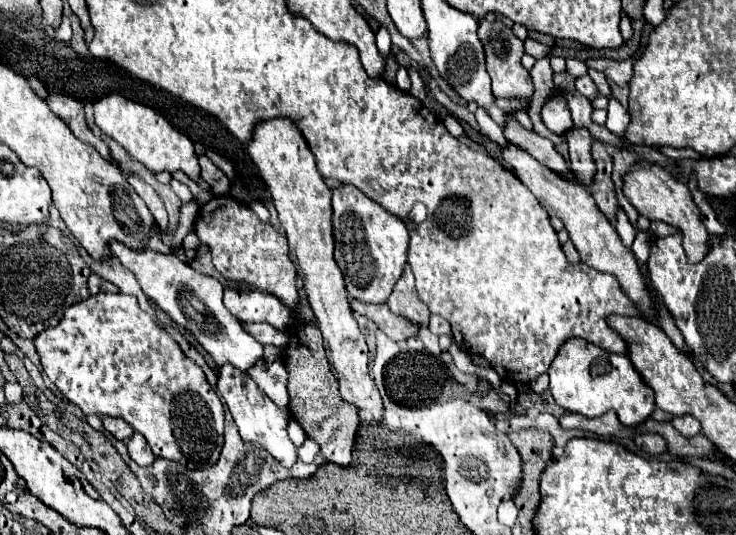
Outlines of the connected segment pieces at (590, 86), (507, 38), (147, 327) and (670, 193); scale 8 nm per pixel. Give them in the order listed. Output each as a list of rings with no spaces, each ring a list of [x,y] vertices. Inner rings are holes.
[[[580,76],[580,78],[576,78],[574,86],[576,86],[576,90],[578,90],[582,96],[586,96],[586,98],[594,98],[594,96],[598,94],[594,82],[592,82],[588,76]]]
[[[480,20],[478,36],[482,38],[482,44],[486,50],[486,66],[488,66],[490,78],[492,78],[492,94],[498,98],[510,98],[510,100],[516,98],[516,100],[520,100],[522,106],[528,108],[532,102],[534,84],[532,84],[530,72],[520,64],[520,60],[524,56],[524,42],[518,36],[514,36],[514,32],[500,20],[494,20],[494,22]]]
[[[98,292],[88,300],[68,306],[62,322],[54,328],[46,328],[32,342],[44,374],[84,414],[124,418],[146,438],[156,456],[176,460],[188,470],[208,468],[218,460],[224,444],[224,406],[220,398],[208,384],[202,368],[182,352],[178,342],[166,330],[140,310],[136,296]]]
[[[632,164],[632,168],[624,174],[622,178],[624,186],[624,194],[630,200],[630,204],[644,216],[648,216],[650,220],[660,220],[666,224],[676,226],[682,234],[684,234],[684,250],[688,256],[690,264],[700,262],[706,256],[706,240],[708,240],[708,232],[700,220],[700,212],[692,202],[690,190],[686,184],[678,182],[678,178],[674,178],[668,170],[660,168],[660,166],[638,166]]]

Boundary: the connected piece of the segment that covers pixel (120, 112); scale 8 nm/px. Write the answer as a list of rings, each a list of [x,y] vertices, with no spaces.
[[[112,92],[94,104],[94,120],[96,120],[96,126],[104,134],[108,134],[118,144],[122,144],[136,160],[140,160],[152,172],[182,170],[194,182],[200,180],[200,166],[198,166],[198,158],[194,154],[192,140],[188,136],[184,136],[182,132],[178,132],[154,108],[140,104],[140,102],[134,102],[130,98],[124,98],[122,94]]]

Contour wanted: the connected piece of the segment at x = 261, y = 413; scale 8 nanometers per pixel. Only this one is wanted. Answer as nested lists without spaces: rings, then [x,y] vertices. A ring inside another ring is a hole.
[[[230,364],[222,366],[218,370],[218,392],[224,398],[228,410],[232,412],[234,422],[240,430],[240,436],[246,442],[262,444],[286,468],[290,468],[296,462],[296,458],[298,458],[296,446],[292,444],[292,440],[288,438],[288,432],[286,432],[290,414],[286,410],[280,410],[248,374],[242,374],[242,370],[238,370]]]

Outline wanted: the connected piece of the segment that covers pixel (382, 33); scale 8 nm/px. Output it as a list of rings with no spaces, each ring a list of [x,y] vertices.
[[[382,26],[378,32],[376,32],[376,46],[378,46],[378,52],[380,52],[380,56],[382,56],[384,60],[388,60],[392,42],[390,42],[390,34],[388,34],[388,30],[386,30],[384,26]]]

